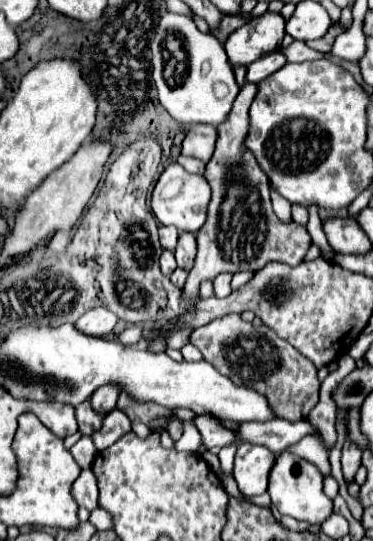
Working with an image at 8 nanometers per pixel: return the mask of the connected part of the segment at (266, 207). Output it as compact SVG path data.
M246 82L234 100L228 120L222 126L218 126L216 150L210 162L206 164L206 172L204 172L204 178L212 188L212 202L208 208L206 224L196 232L198 256L182 290L182 298L186 300L198 300L200 298L198 286L206 278L216 278L220 272L232 272L232 274L242 270L256 272L272 260L280 260L290 266L296 266L304 260L312 244L306 226L296 224L294 220L282 222L274 214L270 202L268 178L266 174L262 174L262 168L258 166L254 154L246 150L244 140L250 126L248 110L254 94L256 94L256 84Z

